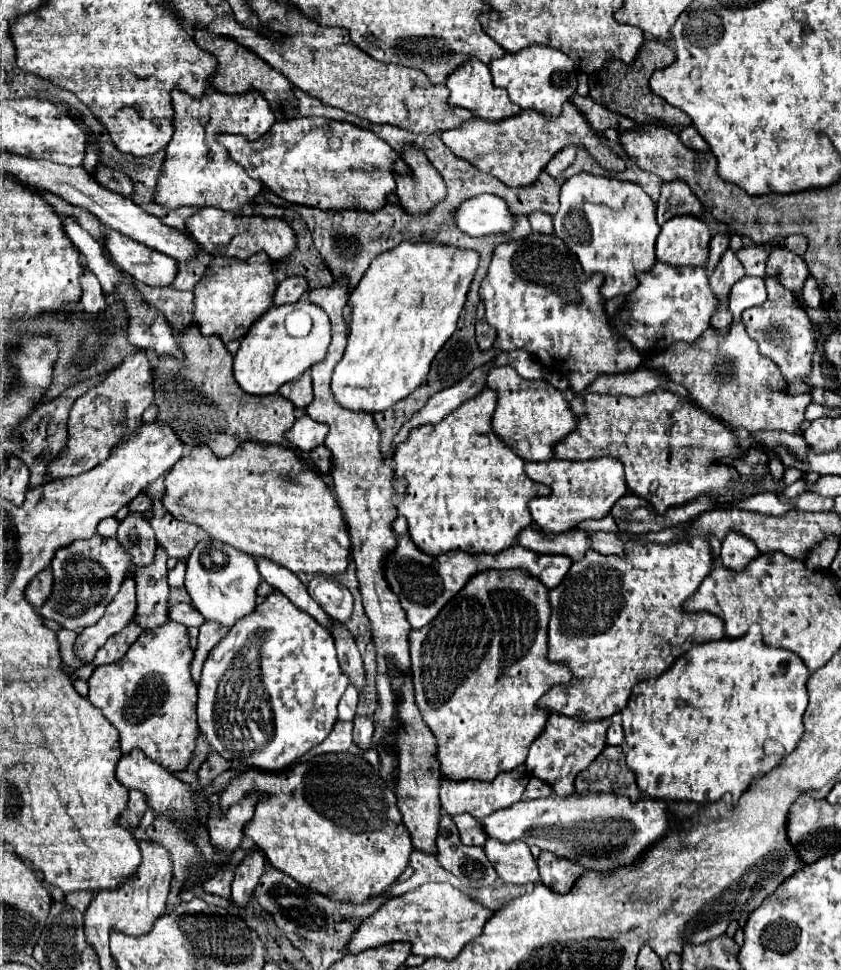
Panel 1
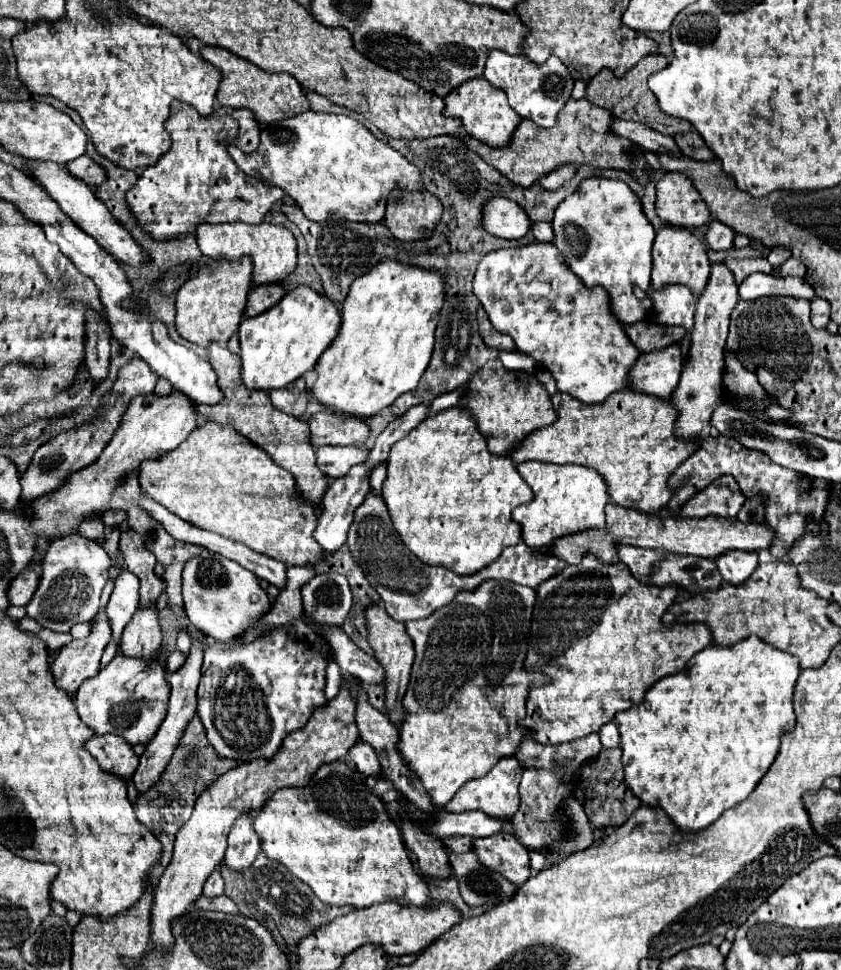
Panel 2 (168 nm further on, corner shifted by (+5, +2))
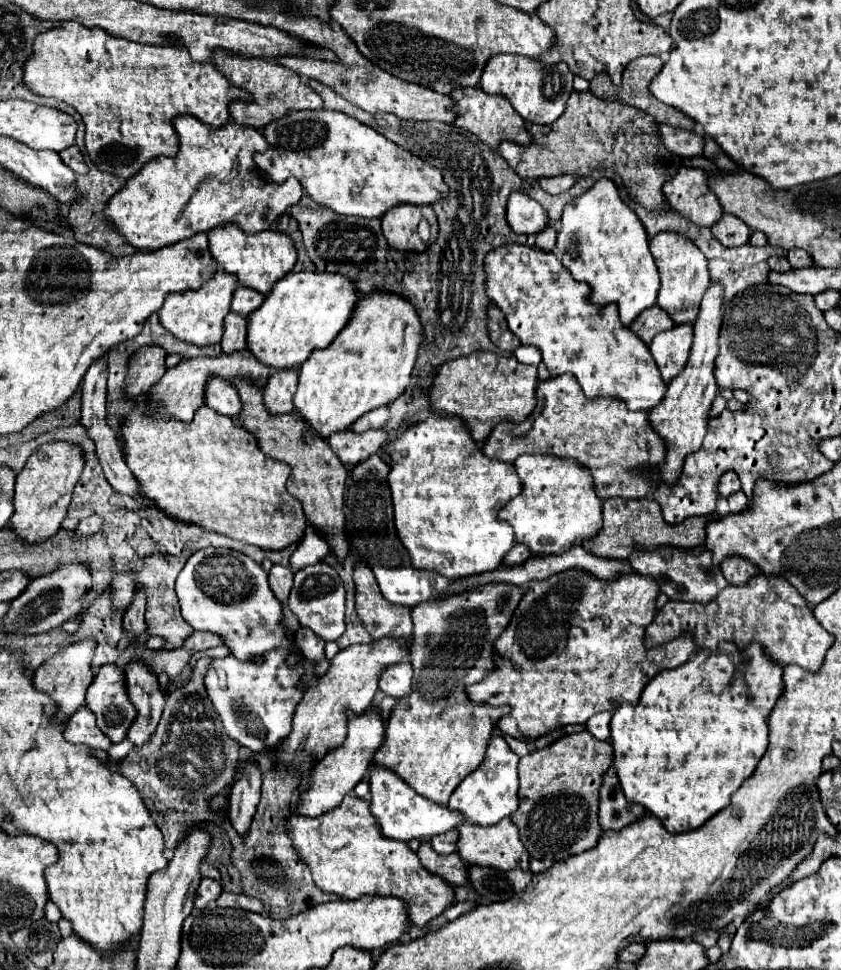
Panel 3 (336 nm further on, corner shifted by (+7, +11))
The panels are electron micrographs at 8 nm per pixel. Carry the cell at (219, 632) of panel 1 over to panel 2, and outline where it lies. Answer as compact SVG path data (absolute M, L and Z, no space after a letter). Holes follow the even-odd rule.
M196 640L192 644L190 656L186 658L184 666L168 676L168 684L170 684L172 692L170 692L170 702L168 702L166 718L160 724L156 736L146 744L146 750L140 756L140 766L136 768L136 772L132 776L138 792L146 792L160 778L160 774L164 772L166 764L170 762L170 756L172 756L172 752L174 752L174 748L176 748L176 744L178 744L178 740L180 740L186 724L194 716L194 712L196 712L196 690L198 690L198 682L200 682L200 668L202 668L202 644L200 644L200 640Z

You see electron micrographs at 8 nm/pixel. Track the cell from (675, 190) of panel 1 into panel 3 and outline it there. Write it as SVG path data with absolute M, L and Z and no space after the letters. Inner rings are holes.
M680 167L662 189L668 207L692 223L712 227L722 217L722 207L708 189L704 171L698 167Z

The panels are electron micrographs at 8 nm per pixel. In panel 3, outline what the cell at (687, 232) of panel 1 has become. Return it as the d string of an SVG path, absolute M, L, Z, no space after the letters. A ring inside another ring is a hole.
M662 233L650 239L650 253L660 273L660 293L658 293L656 305L662 307L676 325L694 321L698 315L702 295L710 283L708 259L700 249L696 249L694 243L690 243L688 237L680 233Z

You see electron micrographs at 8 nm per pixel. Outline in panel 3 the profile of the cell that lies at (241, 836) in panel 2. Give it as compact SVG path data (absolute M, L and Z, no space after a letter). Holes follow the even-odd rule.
M246 765L244 775L230 789L228 819L240 837L248 835L248 827L254 819L256 805L260 799L262 773L258 765Z

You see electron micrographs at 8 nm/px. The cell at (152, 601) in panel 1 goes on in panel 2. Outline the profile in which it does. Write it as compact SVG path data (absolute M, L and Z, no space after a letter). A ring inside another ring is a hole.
M156 606L138 608L128 626L124 628L120 640L120 652L124 656L152 662L160 654L160 642L162 642L162 632L158 626Z

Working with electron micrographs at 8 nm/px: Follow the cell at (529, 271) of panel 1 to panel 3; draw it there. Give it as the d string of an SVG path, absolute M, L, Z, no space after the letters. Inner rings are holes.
M506 243L496 247L486 255L484 261L486 273L486 295L490 301L500 307L506 315L510 331L520 339L522 345L534 345L542 353L542 361L548 367L550 375L570 373L578 379L582 391L588 397L616 397L626 403L630 411L650 411L664 397L666 385L656 369L656 363L648 351L648 345L640 341L626 325L618 319L616 303L596 305L590 297L590 287L586 283L578 283L568 275L560 259L552 251L542 251L528 245Z

